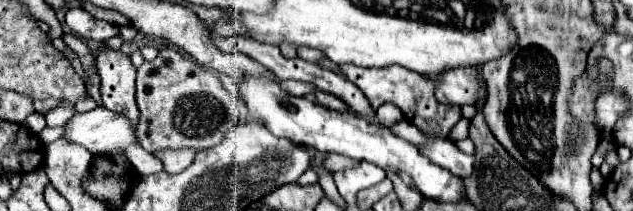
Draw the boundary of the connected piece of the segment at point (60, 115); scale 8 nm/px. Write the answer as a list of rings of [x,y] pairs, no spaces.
[[[59,105],[51,113],[47,113],[45,119],[47,119],[47,125],[49,127],[65,127],[67,121],[73,117],[73,113],[75,113],[73,105]]]

